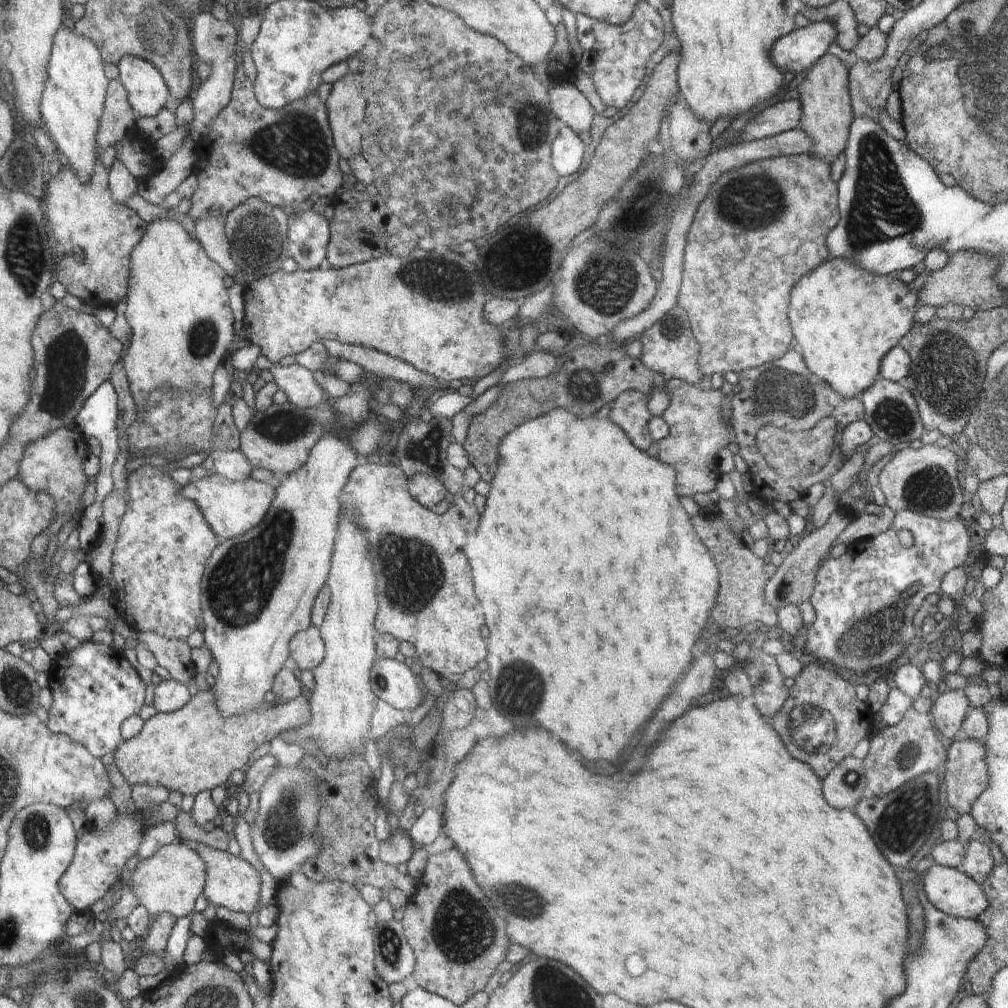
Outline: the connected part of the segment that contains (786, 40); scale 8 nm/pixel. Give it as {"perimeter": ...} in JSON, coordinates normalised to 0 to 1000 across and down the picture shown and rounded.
{"perimeter":[[[823,21],[804,23],[804,26],[788,29],[769,40],[764,47],[766,63],[778,73],[793,72],[803,68],[820,53],[828,40],[830,30]]]}

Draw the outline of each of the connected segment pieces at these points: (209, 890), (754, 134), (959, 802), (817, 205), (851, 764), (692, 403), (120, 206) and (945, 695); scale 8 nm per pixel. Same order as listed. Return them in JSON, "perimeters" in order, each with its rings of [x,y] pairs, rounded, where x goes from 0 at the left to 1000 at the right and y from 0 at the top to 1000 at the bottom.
{"perimeters":[[[[188,834],[188,839],[194,844],[205,858],[204,881],[202,889],[206,895],[214,900],[223,899],[228,903],[248,907],[256,899],[256,885],[258,885],[258,871],[256,865],[240,853],[240,850],[230,849],[229,846],[214,843],[212,840],[204,839],[202,836]]],[[[792,98],[774,99],[742,119],[731,141],[754,139],[789,128],[794,123],[795,115],[795,101]]],[[[962,732],[950,736],[944,734],[939,744],[938,765],[935,775],[937,800],[944,800],[952,808],[962,806],[964,798],[976,786],[981,775],[978,751],[977,737],[971,737]]],[[[803,153],[749,159],[715,173],[692,203],[681,236],[673,300],[687,312],[686,328],[693,340],[692,360],[697,373],[710,369],[719,372],[724,367],[734,371],[782,349],[787,335],[780,313],[784,288],[798,273],[823,257],[820,234],[834,217],[830,181],[823,176],[823,162]]],[[[843,749],[821,767],[815,774],[815,786],[823,800],[848,806],[852,794],[860,789],[859,759],[859,755]]],[[[665,376],[660,381],[666,401],[656,414],[663,420],[665,431],[653,438],[653,455],[668,462],[675,492],[688,492],[692,488],[706,488],[713,477],[712,446],[724,438],[722,423],[714,411],[714,388],[702,389],[675,376]]],[[[99,154],[95,156],[94,171],[86,180],[80,180],[78,173],[69,165],[63,166],[56,175],[46,179],[46,212],[52,224],[54,236],[58,244],[54,244],[55,253],[58,255],[60,278],[66,286],[66,290],[81,296],[92,307],[98,305],[117,304],[121,298],[127,296],[127,284],[130,283],[130,252],[134,244],[146,230],[145,222],[139,214],[129,208],[123,201],[114,199],[108,185],[109,171],[101,164]]],[[[937,681],[930,684],[926,691],[923,711],[926,713],[928,722],[938,733],[946,732],[948,726],[955,721],[962,697],[955,684],[943,686]]]]}

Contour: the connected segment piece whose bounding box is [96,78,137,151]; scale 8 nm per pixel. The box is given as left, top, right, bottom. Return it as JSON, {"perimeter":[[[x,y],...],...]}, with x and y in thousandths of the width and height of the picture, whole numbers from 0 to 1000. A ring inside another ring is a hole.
{"perimeter":[[[111,78],[107,88],[106,100],[102,103],[102,115],[98,119],[95,141],[99,149],[115,145],[126,131],[135,125],[135,113],[129,105],[121,80]]]}

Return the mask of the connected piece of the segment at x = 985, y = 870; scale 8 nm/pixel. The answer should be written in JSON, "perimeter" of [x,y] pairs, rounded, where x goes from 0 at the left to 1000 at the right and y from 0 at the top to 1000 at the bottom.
{"perimeter":[[[972,830],[965,831],[957,840],[953,864],[959,867],[968,877],[973,878],[986,859],[982,842]]]}

